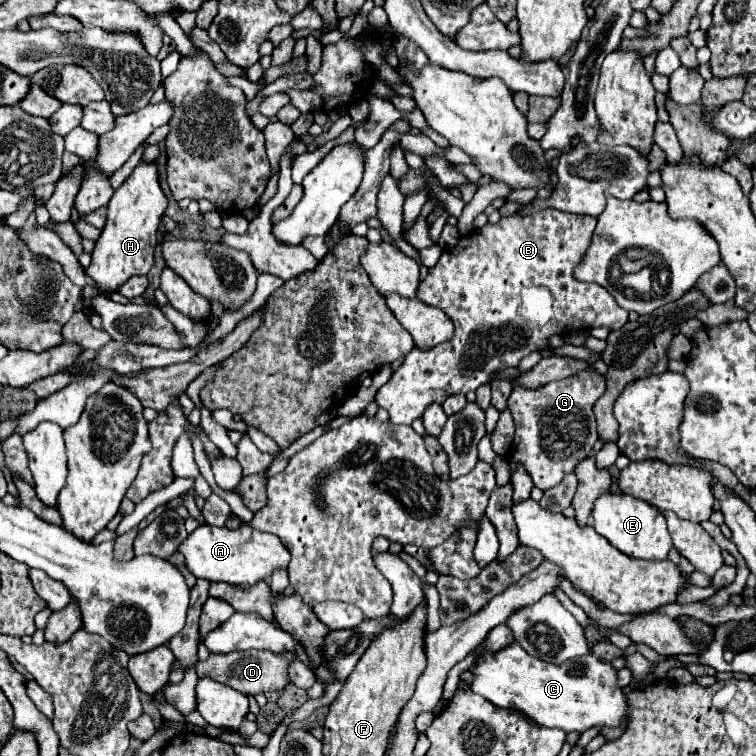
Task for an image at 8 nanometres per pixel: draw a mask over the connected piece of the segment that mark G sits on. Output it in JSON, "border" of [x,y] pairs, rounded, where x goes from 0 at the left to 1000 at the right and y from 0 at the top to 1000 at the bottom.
{"border":[[[767,491],[751,501],[730,504],[709,517],[680,512],[672,541],[683,573],[669,610],[690,615],[706,644],[717,649],[735,644],[751,623],[759,623],[759,618],[778,604],[783,589],[791,583],[783,538],[799,515],[799,499],[783,491]]]}

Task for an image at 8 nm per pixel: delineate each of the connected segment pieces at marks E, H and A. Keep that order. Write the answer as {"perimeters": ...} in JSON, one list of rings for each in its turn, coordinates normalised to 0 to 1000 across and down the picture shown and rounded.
{"perimeters":[[[[799,652],[783,676],[786,700],[796,710],[804,713],[820,731],[839,737],[839,739],[881,739],[884,729],[889,726],[889,713],[881,700],[878,679],[857,665],[849,665],[847,660],[839,660],[833,655],[823,652]]],[[[185,216],[177,229],[161,242],[159,250],[151,253],[143,269],[143,290],[135,303],[132,316],[122,332],[122,348],[111,358],[127,377],[116,380],[108,390],[111,406],[116,406],[116,396],[132,385],[132,390],[143,393],[156,385],[172,366],[193,364],[204,345],[204,329],[209,324],[209,303],[220,276],[220,258],[209,242],[209,226],[204,216]]],[[[265,694],[259,702],[243,713],[235,724],[235,731],[243,737],[246,753],[259,766],[275,766],[278,771],[302,771],[302,774],[336,774],[339,769],[352,769],[362,753],[378,753],[384,734],[370,713],[360,705],[341,702],[331,694],[315,700]]]]}

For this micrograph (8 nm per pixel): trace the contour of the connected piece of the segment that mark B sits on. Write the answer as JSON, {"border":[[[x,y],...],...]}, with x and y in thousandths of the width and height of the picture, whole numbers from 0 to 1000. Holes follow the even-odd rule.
{"border":[[[717,276],[693,287],[664,287],[656,298],[643,295],[640,300],[627,303],[622,311],[608,313],[601,327],[587,329],[577,353],[571,353],[563,369],[556,374],[553,396],[569,406],[585,409],[601,427],[601,443],[590,454],[582,454],[566,464],[548,459],[537,470],[534,480],[521,491],[516,504],[497,520],[497,533],[516,546],[516,557],[545,562],[548,554],[556,554],[561,549],[566,536],[585,536],[587,528],[593,528],[595,522],[616,522],[619,517],[630,517],[635,509],[648,507],[653,493],[683,485],[688,475],[693,475],[704,464],[722,462],[730,443],[746,443],[757,435],[778,438],[796,430],[804,435],[820,435],[831,425],[831,411],[817,406],[817,401],[799,380],[767,374],[757,366],[757,353],[770,345],[786,300],[788,287]],[[701,380],[722,380],[733,396],[733,417],[717,433],[693,419],[693,385]]]}

